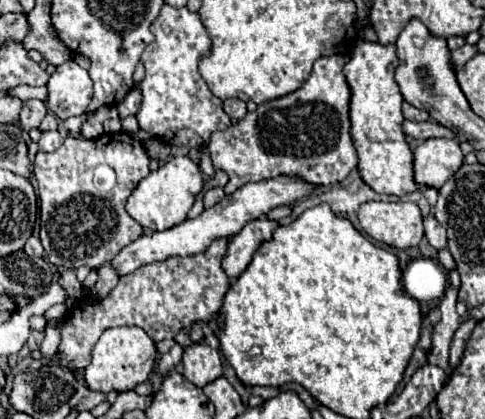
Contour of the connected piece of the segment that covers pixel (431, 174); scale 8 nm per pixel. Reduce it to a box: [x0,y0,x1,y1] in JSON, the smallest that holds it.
[414,138,464,188]

